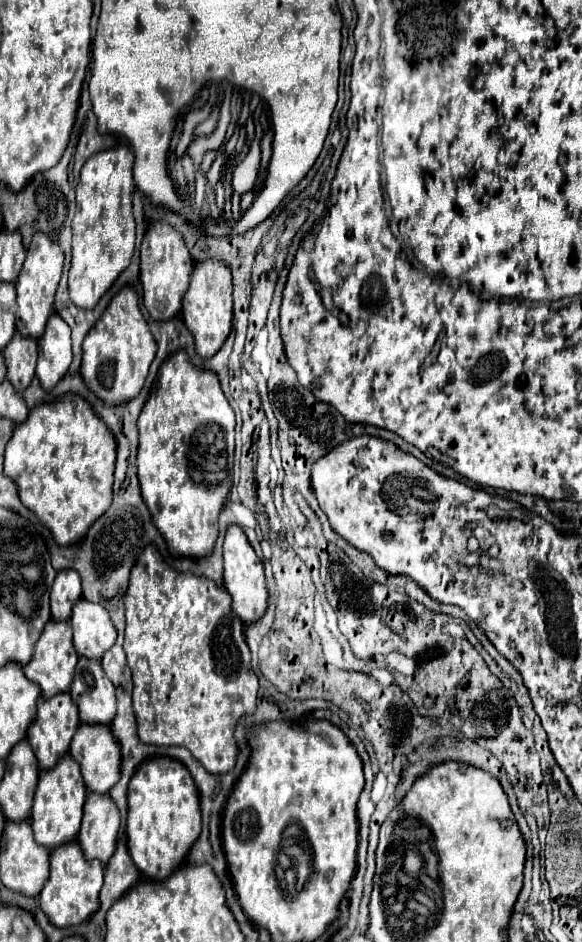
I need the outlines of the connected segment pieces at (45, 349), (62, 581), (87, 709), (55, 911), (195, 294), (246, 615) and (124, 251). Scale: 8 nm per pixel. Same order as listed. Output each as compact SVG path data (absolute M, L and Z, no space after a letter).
M52 314L48 318L44 334L38 338L36 378L40 380L42 388L52 390L52 386L66 374L70 364L70 328L58 314Z
M62 570L58 572L52 592L50 592L50 608L52 618L56 620L68 620L72 606L82 598L80 590L80 576L74 570Z
M80 656L70 684L72 700L80 710L80 720L90 724L110 724L116 712L114 684L106 678L98 660Z
M68 842L52 850L50 854L50 878L40 892L40 908L48 920L58 926L74 926L90 918L98 910L98 892L104 880L104 864L98 860L86 860L78 842Z
M220 260L196 262L190 276L188 292L182 300L182 318L196 342L196 352L200 358L212 358L232 328L232 274L230 268Z
M228 526L224 536L224 588L232 596L232 608L242 618L244 624L252 624L266 610L268 590L264 584L264 566L262 560L252 550L246 534L238 526Z
M118 144L110 150L96 152L90 156L82 168L80 184L76 187L76 214L72 220L72 266L68 276L68 290L70 298L80 308L94 308L102 294L112 286L112 282L118 278L118 274L128 268L132 252L134 252L134 216L132 216L132 192L134 192L134 180L132 180L132 164L134 164L134 152L128 144Z

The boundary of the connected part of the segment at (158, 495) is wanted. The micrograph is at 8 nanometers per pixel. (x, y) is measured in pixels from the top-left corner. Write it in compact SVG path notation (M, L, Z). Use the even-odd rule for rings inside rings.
M184 350L168 356L160 370L156 382L156 396L148 400L138 418L138 478L142 488L142 498L152 514L156 528L164 534L168 550L174 556L202 558L214 548L218 536L218 514L228 498L232 486L232 462L234 462L234 412L226 402L218 376L210 370L200 370L190 364Z

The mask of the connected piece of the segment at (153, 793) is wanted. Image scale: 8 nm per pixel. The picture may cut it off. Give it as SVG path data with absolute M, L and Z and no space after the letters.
M158 756L142 762L128 784L128 852L136 868L154 880L164 880L186 858L200 834L200 800L186 766L174 758Z

